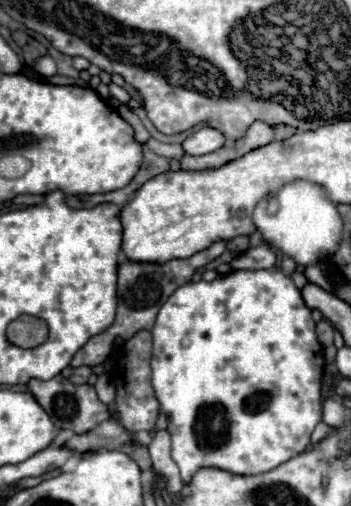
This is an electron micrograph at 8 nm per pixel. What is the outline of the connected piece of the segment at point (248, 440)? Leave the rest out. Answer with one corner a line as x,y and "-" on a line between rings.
269,268
269,270
235,270
221,278
215,278
213,282
189,282
181,288
177,288
169,300
161,306
157,314
157,322
151,330
153,334
153,358
151,358
151,370
153,370
153,388
157,394
157,400
161,404
161,412
167,416
167,432
171,434
171,458
181,470
183,482
189,482
189,478
203,466
215,466
221,470
229,470
233,474
261,474
277,468
279,464
295,458
301,454
309,442
311,434
321,420
321,378
325,368
323,358
323,346
319,344
315,336
315,322
311,318
311,310
307,308
301,292
295,288
293,280
283,276
281,270

